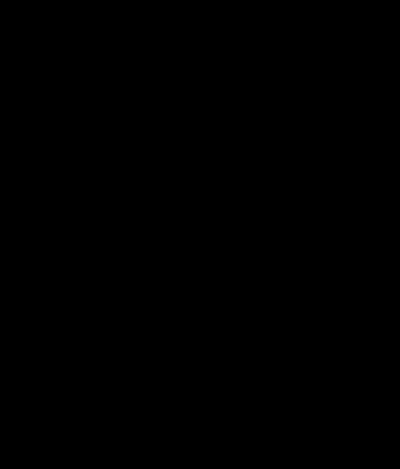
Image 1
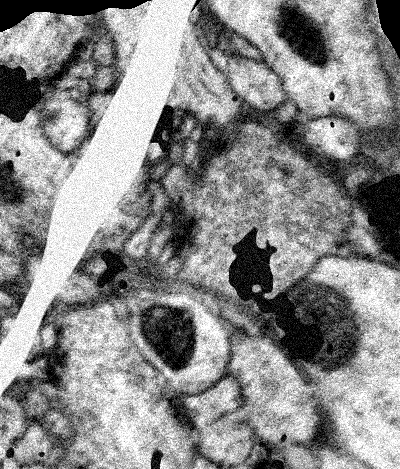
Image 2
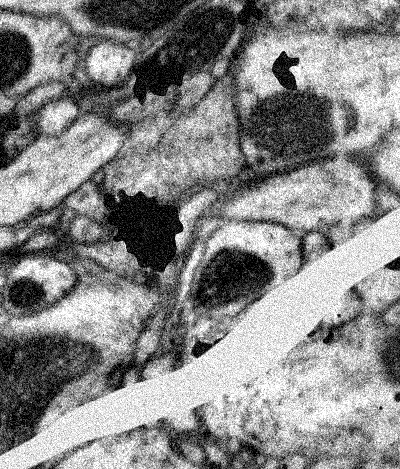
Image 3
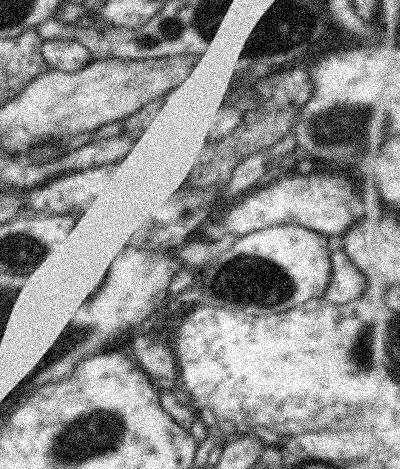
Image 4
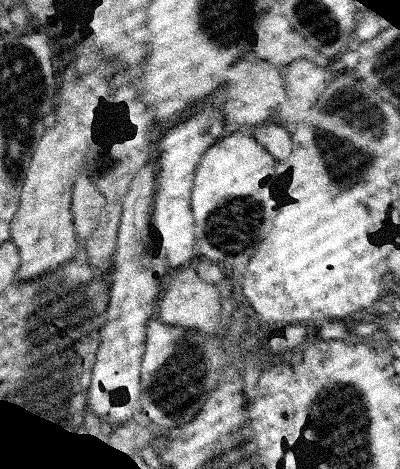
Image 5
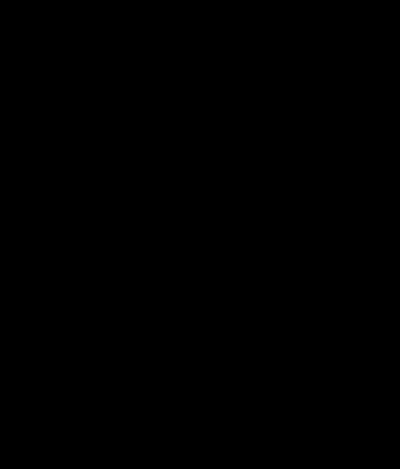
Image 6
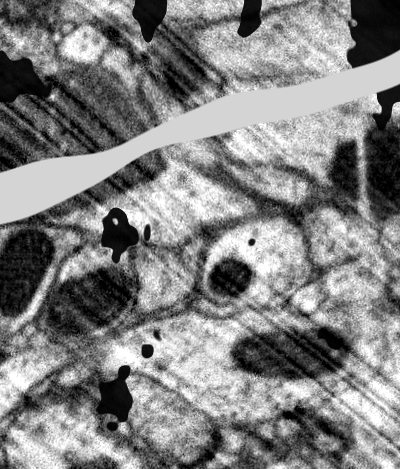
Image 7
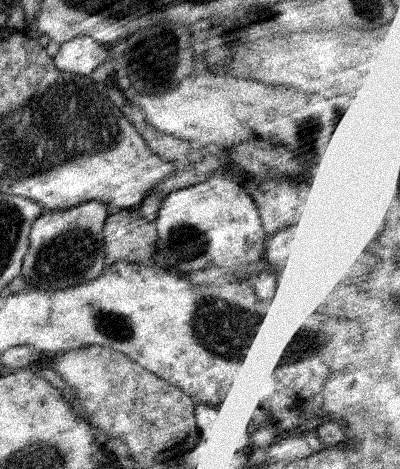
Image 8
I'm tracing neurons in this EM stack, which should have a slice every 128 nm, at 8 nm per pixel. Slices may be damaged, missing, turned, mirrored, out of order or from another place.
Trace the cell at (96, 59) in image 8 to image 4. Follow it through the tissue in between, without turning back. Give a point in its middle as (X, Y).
(65, 56)

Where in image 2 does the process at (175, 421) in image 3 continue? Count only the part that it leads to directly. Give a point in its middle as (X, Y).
(72, 288)

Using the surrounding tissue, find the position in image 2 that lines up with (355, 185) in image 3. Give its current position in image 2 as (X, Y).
(287, 408)

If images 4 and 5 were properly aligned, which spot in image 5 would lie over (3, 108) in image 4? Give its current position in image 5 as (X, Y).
(24, 357)

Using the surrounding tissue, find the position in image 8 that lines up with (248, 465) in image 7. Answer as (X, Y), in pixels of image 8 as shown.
(258, 462)

